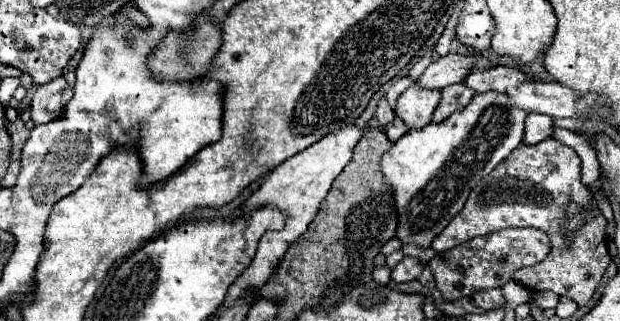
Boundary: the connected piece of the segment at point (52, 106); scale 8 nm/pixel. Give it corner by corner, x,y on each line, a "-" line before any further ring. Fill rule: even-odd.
57,77
55,81
37,87
35,97
31,101
33,125
43,125
61,119
65,113
65,105
71,101
71,97
73,89
65,83
63,77

